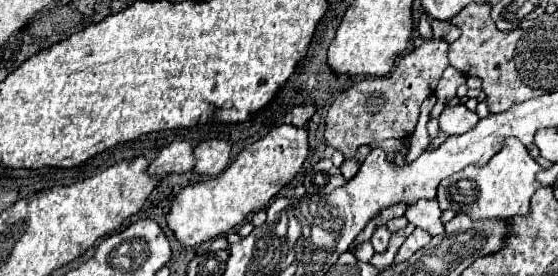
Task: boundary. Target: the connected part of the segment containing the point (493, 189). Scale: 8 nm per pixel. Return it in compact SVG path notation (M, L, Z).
M507 138L503 148L485 166L467 166L465 170L445 178L437 190L437 202L441 210L469 212L471 218L511 218L529 212L529 200L539 188L535 184L535 172L541 166L529 156L527 148L515 140Z

